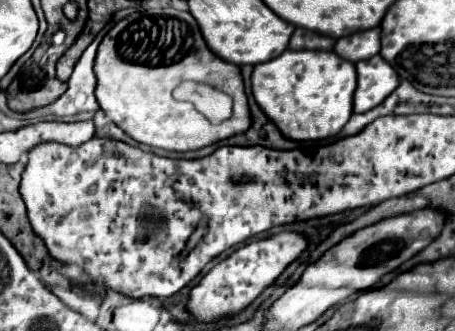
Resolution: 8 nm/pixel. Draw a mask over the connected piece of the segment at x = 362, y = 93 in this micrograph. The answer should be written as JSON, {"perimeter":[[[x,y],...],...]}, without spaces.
{"perimeter":[[[373,55],[371,59],[365,59],[363,63],[355,63],[355,67],[359,75],[355,101],[353,101],[355,113],[365,113],[377,107],[399,85],[397,71],[381,55]]]}

